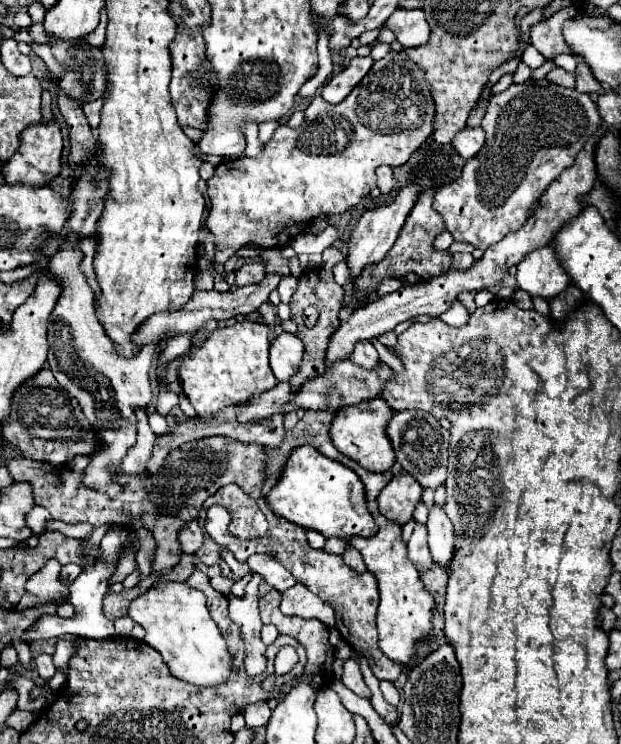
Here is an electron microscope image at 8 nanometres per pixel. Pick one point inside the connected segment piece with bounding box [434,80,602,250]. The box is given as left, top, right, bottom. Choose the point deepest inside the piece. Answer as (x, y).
(533, 132)

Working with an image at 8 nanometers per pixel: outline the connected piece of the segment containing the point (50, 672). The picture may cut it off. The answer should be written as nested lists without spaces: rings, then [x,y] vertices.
[[[38,654],[38,656],[34,658],[34,662],[36,662],[36,670],[38,670],[38,674],[40,674],[44,680],[50,680],[50,678],[54,676],[56,666],[54,666],[50,654]]]

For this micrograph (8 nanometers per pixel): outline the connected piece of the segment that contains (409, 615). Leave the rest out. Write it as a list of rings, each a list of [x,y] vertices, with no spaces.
[[[372,512],[372,516],[378,524],[378,532],[370,538],[354,536],[348,542],[356,550],[360,550],[368,572],[372,572],[378,580],[378,592],[380,592],[380,606],[376,618],[378,646],[394,662],[408,664],[410,658],[414,656],[414,642],[428,636],[432,630],[430,610],[434,606],[434,598],[424,590],[418,570],[410,564],[406,556],[406,544],[402,542],[402,528],[398,528],[380,512]]]

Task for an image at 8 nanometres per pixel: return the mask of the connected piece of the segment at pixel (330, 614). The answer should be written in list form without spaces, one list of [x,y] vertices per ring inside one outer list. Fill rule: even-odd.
[[[296,584],[290,590],[282,594],[280,610],[290,616],[300,618],[318,618],[328,626],[334,626],[334,610],[330,604],[320,600],[316,594],[312,594],[306,586]]]

